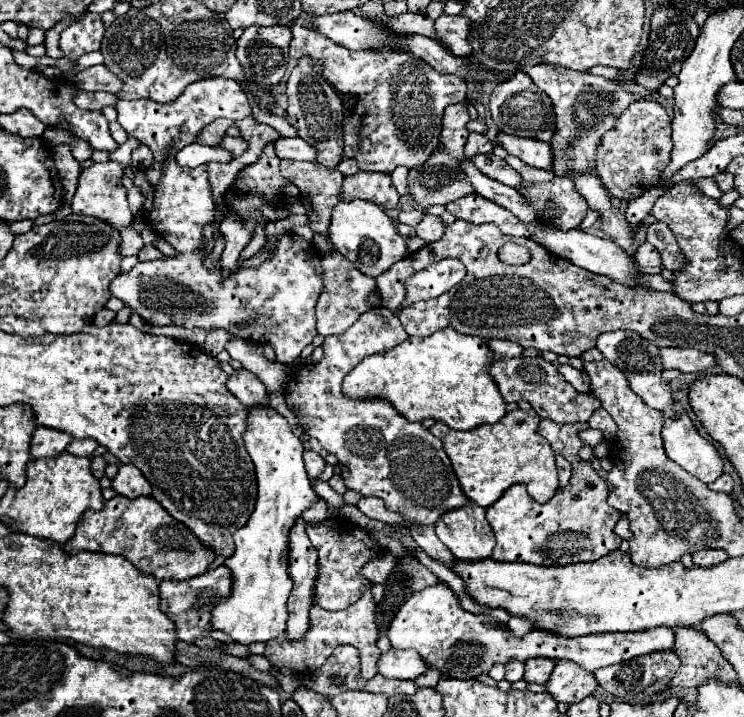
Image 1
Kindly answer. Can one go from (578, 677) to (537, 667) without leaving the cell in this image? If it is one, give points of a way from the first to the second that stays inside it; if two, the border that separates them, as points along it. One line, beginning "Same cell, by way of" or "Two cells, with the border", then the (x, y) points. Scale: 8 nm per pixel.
Two cells, with the border (545, 685), (545, 683), (550, 679), (552, 670), (554, 670), (555, 661)

